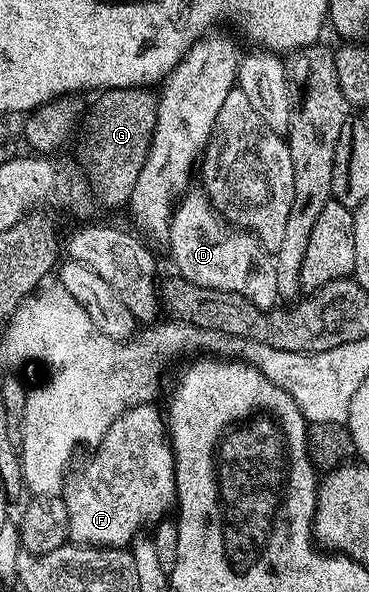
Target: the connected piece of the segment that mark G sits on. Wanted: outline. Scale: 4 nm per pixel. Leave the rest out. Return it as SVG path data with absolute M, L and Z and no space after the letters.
M141 86L105 90L96 98L85 114L87 135L79 146L77 162L102 205L126 207L153 144L159 99L154 89Z

